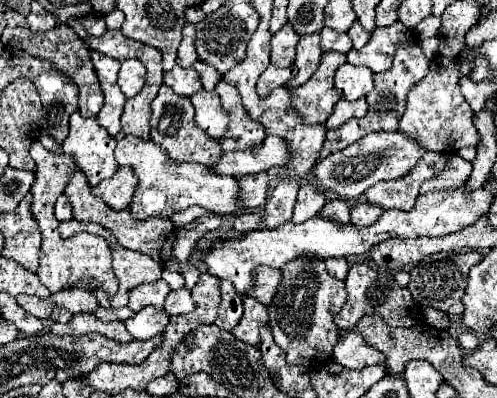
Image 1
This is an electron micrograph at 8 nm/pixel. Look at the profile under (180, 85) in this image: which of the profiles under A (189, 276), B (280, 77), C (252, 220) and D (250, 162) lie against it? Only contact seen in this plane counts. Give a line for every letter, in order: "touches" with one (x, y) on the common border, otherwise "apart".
A: apart
B: apart
C: apart
D: apart

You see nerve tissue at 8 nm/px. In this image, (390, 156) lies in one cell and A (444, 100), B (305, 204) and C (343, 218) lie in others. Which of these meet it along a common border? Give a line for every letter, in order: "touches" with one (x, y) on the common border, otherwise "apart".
A: touches (411, 140)
B: touches (320, 190)
C: touches (338, 197)

